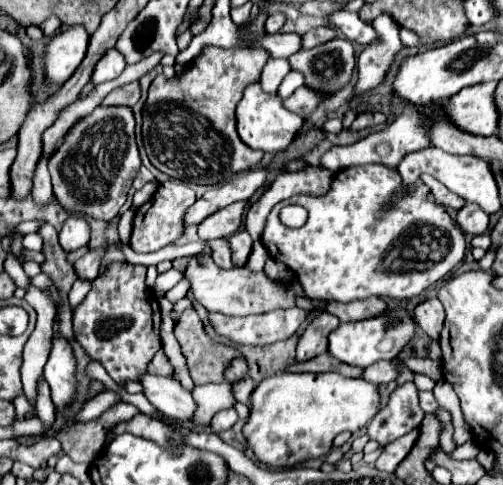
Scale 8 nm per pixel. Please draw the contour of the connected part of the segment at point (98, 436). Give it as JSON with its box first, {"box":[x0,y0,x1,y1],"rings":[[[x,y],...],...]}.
{"box":[54,403,138,463],"rings":[[[118,403],[104,411],[98,419],[88,423],[70,425],[54,433],[54,437],[62,443],[62,453],[68,455],[74,463],[92,463],[102,451],[106,431],[120,421],[130,421],[138,409],[130,403]]]}

